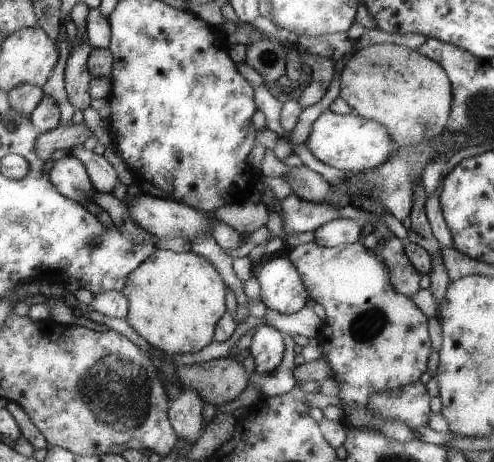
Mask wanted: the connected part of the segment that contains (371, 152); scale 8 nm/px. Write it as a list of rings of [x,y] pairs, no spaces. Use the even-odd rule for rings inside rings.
[[[330,108],[323,111],[311,126],[310,136],[305,146],[321,162],[341,169],[346,174],[358,174],[376,170],[384,165],[397,148],[396,141],[387,128],[375,120],[367,120],[359,114],[341,114]]]

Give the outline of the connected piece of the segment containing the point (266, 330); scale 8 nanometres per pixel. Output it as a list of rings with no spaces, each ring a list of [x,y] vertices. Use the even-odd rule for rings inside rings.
[[[271,325],[257,328],[249,352],[255,357],[257,371],[265,374],[275,371],[285,356],[284,333]]]

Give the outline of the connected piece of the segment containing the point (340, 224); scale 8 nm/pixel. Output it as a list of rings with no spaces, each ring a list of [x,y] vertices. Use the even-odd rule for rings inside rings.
[[[335,219],[314,232],[314,242],[325,248],[353,244],[359,238],[363,238],[361,236],[361,227],[362,224],[355,219]]]

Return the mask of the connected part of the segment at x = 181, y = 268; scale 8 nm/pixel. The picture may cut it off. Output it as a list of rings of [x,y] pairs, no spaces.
[[[157,249],[128,276],[128,284],[123,290],[130,298],[127,323],[156,350],[161,350],[169,355],[199,352],[207,344],[213,342],[217,323],[228,311],[228,290],[221,274],[207,258],[197,255],[191,250],[177,253]]]

